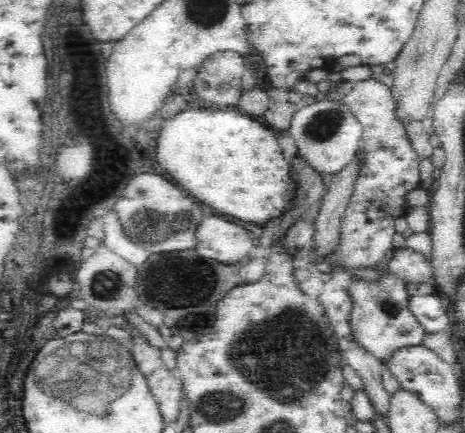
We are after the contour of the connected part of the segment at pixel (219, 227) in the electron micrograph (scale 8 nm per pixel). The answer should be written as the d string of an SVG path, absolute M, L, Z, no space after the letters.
M208 216L197 228L198 254L222 264L236 265L255 248L248 230L218 216Z

